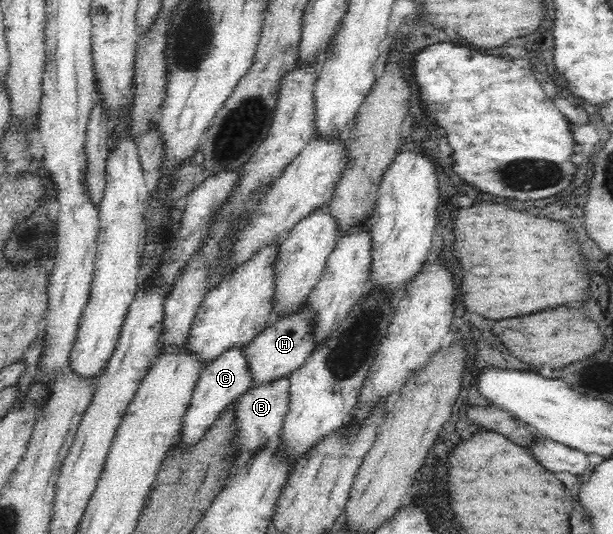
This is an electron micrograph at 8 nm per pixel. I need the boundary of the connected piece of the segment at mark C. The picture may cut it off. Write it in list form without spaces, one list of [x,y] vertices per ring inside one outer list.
[[[240,344],[228,346],[228,349],[218,357],[206,363],[194,389],[192,401],[183,417],[182,429],[178,435],[180,445],[196,443],[204,435],[205,429],[217,418],[218,413],[250,389],[253,384],[252,368],[248,364],[244,349],[245,346]]]

